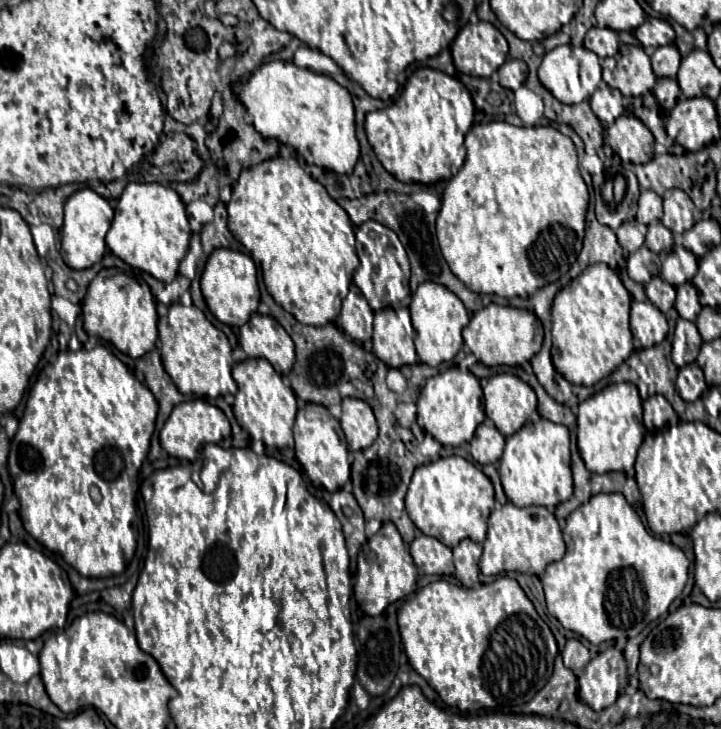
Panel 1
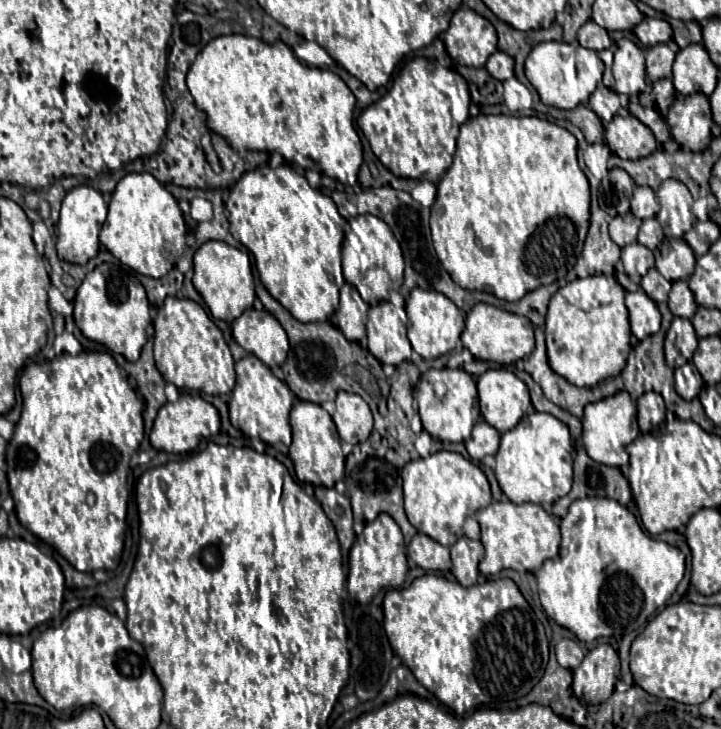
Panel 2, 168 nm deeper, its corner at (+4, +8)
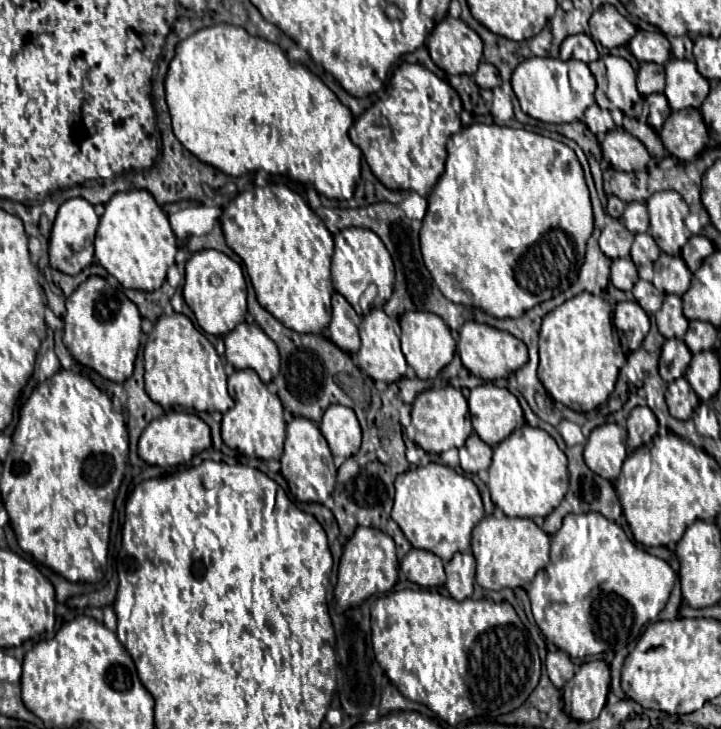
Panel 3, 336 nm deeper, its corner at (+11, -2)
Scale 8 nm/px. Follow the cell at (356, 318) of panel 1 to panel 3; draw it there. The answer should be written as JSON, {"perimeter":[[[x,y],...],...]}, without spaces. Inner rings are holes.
{"perimeter":[[[334,292],[331,300],[332,319],[329,324],[330,339],[345,353],[357,353],[361,340],[359,326],[362,318],[353,307],[345,301],[345,297]]]}

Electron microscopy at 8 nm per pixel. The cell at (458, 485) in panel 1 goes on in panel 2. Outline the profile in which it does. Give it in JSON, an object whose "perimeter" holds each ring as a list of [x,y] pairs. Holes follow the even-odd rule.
{"perimeter":[[[438,451],[426,459],[410,461],[402,470],[404,509],[408,521],[420,531],[440,541],[454,545],[460,537],[480,539],[476,513],[488,507],[492,494],[484,471],[460,453]]]}

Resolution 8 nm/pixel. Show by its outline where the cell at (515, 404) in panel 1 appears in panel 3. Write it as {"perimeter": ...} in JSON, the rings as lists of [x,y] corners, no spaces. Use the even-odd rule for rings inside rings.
{"perimeter":[[[493,383],[471,389],[469,413],[475,433],[489,443],[489,447],[499,445],[517,425],[525,423],[517,397]]]}

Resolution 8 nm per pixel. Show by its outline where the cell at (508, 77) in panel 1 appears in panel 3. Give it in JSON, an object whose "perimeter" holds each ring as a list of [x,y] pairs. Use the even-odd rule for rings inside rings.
{"perimeter":[[[481,63],[477,73],[473,75],[473,79],[481,89],[493,89],[493,87],[501,85],[501,77],[491,63]]]}

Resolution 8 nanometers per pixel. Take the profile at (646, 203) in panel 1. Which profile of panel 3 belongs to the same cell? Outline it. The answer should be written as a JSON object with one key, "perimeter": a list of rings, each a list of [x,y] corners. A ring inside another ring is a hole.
{"perimeter":[[[627,203],[625,213],[621,215],[621,223],[631,231],[631,233],[645,233],[649,231],[649,211],[645,203]]]}

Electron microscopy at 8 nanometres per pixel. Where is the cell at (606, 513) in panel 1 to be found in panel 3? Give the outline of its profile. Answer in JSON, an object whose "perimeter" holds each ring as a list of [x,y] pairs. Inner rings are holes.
{"perimeter":[[[581,513],[567,515],[563,527],[551,537],[551,563],[541,569],[529,585],[529,599],[535,623],[561,651],[569,657],[587,657],[605,651],[619,651],[631,641],[639,639],[645,625],[655,621],[665,607],[675,583],[673,569],[659,557],[637,549],[621,529],[621,525],[605,519],[601,513]],[[589,545],[593,553],[593,565],[585,547]]]}

